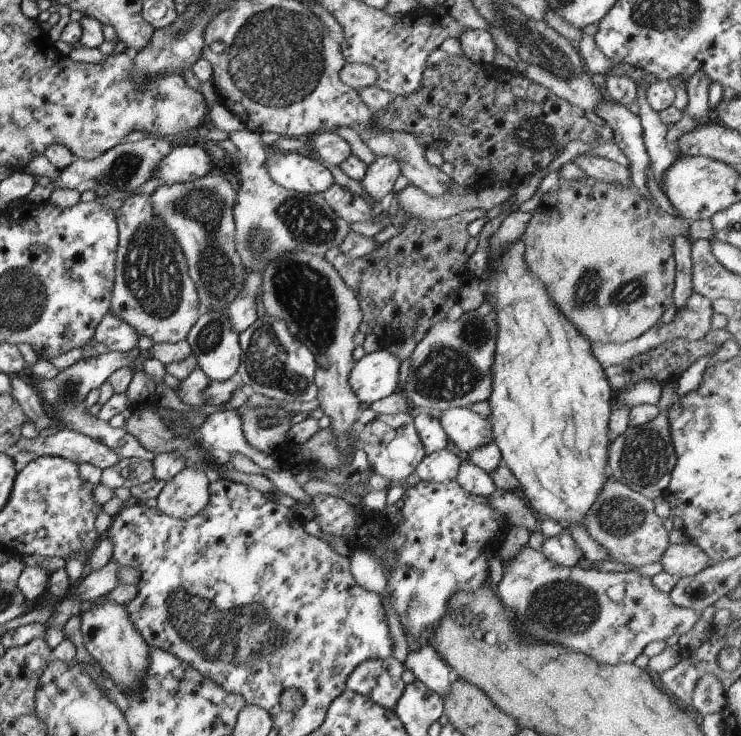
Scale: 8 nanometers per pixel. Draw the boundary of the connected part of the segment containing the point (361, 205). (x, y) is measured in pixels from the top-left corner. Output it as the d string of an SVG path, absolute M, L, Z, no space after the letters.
M336 183L331 184L327 190L322 192L322 196L327 206L335 212L346 223L366 222L368 218L375 216L371 211L371 206L359 196L351 194L349 190Z

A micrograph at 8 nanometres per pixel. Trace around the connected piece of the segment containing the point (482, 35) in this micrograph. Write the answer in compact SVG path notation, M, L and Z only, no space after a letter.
M467 27L457 36L457 41L460 44L462 55L473 64L481 62L491 64L497 52L491 35L484 30Z

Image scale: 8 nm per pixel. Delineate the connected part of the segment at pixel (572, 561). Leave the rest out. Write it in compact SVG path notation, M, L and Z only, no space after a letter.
M566 531L558 536L543 538L541 552L547 560L566 567L575 567L584 558L583 552L577 548L575 540Z

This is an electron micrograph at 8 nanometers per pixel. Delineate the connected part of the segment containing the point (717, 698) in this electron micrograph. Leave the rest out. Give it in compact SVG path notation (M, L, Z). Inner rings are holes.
M705 672L696 680L691 694L691 707L697 717L723 711L724 692L719 680L711 672Z

